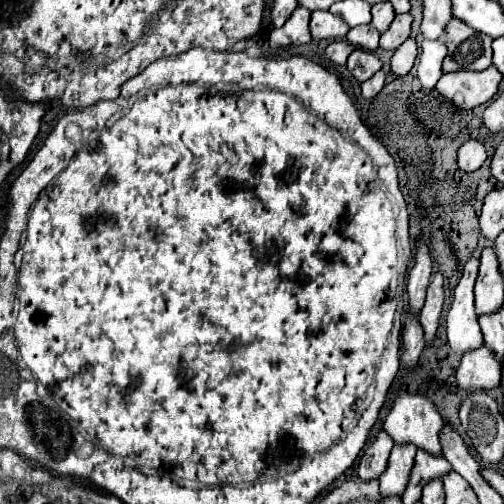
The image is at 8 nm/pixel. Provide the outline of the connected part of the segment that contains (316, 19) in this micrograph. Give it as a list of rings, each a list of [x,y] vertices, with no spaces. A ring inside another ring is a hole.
[[[312,11],[310,31],[314,39],[344,39],[348,29],[350,27],[340,17],[334,17],[330,11]]]

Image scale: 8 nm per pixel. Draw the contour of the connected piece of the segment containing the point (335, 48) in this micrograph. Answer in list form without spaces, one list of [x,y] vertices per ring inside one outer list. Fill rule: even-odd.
[[[332,41],[326,49],[324,49],[324,53],[326,53],[326,57],[332,61],[332,63],[336,63],[336,65],[346,65],[346,59],[348,59],[348,55],[354,51],[354,47],[348,43],[348,41]]]

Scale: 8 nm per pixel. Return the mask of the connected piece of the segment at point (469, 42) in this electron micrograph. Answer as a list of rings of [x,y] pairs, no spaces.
[[[452,19],[446,25],[448,57],[444,59],[444,71],[482,71],[492,65],[492,37],[470,29],[464,21]]]

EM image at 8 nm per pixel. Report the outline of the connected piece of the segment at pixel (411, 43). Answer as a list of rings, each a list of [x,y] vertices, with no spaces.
[[[410,37],[402,47],[396,49],[396,53],[392,57],[392,73],[406,75],[412,69],[416,57],[418,57],[418,45],[416,45],[416,39]]]

